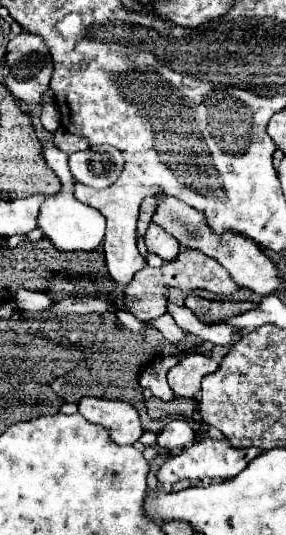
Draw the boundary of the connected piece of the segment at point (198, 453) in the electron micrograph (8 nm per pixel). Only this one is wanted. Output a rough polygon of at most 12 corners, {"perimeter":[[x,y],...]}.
{"perimeter":[[196,440],[170,456],[158,482],[228,480],[262,450]]}

